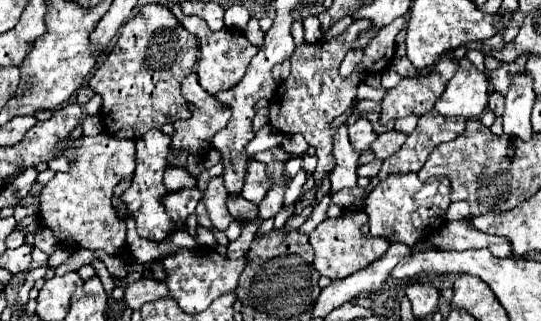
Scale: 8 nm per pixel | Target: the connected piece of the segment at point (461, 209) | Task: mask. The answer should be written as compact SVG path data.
M456 201L448 209L448 219L470 219L470 205L466 201Z

